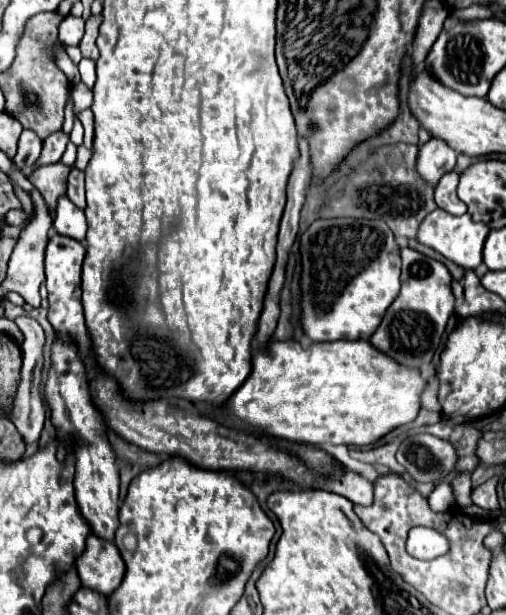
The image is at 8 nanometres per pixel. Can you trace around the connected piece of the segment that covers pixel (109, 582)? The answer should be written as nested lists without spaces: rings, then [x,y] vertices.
[[[91,533],[85,541],[85,551],[77,557],[77,571],[83,587],[111,595],[123,581],[125,563],[113,541]]]

